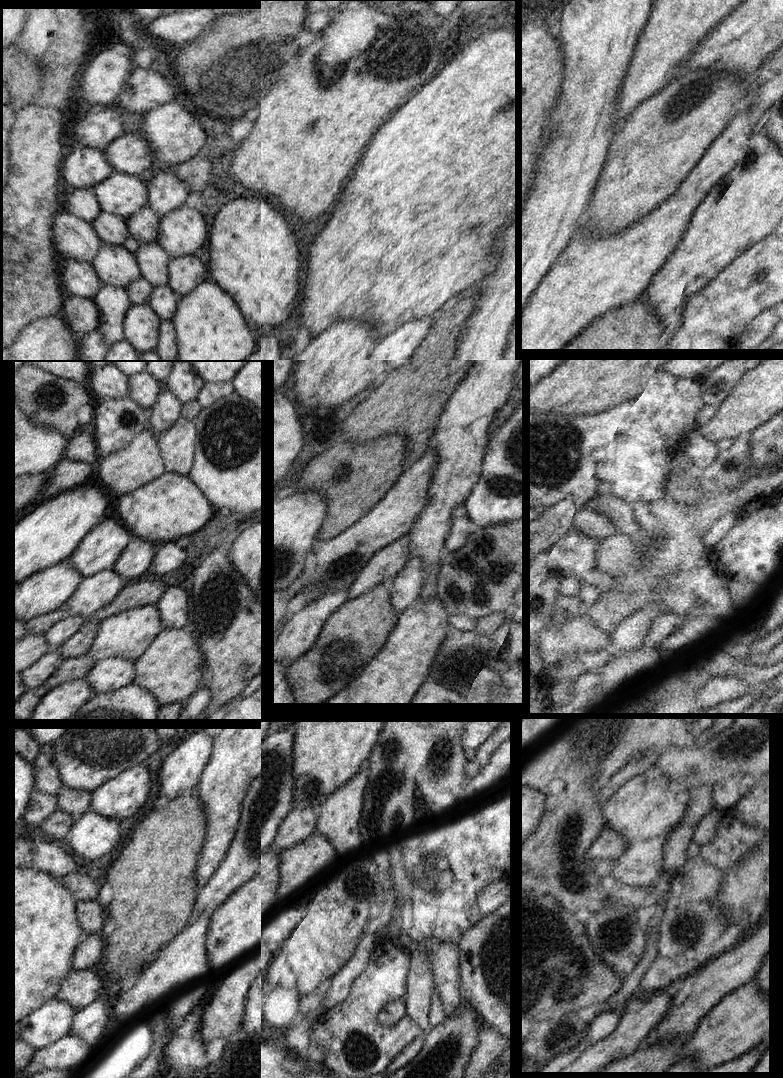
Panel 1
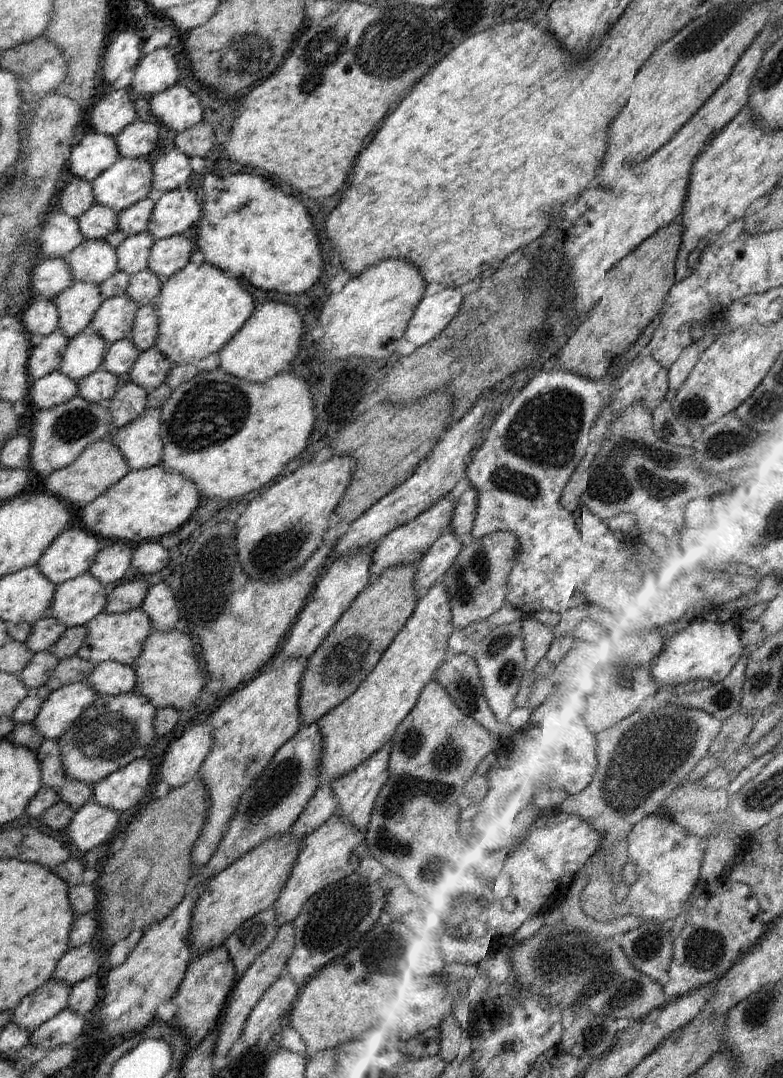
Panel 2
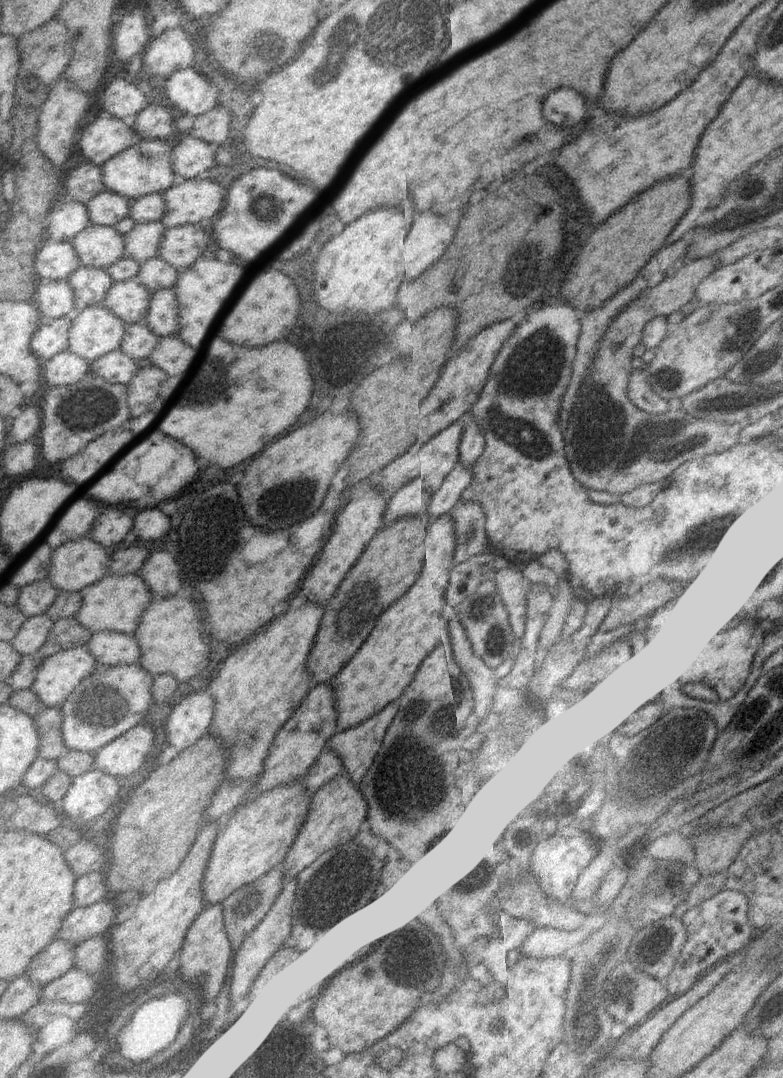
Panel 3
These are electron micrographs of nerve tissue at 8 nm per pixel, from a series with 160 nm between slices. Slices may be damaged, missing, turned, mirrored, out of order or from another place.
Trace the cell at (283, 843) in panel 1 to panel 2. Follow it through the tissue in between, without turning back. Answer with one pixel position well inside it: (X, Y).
(322, 808)

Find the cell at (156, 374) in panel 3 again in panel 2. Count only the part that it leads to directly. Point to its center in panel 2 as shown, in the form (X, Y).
(129, 402)

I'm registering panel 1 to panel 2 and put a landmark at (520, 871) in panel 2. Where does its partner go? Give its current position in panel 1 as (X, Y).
(475, 859)

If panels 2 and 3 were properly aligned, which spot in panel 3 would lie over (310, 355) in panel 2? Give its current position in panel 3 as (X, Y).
(297, 325)

